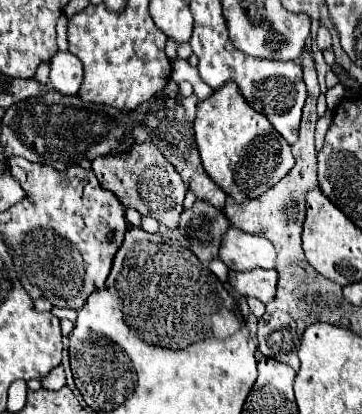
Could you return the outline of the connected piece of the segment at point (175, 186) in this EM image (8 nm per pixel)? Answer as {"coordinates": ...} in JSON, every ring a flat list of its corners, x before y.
{"coordinates":[[137,143,127,157,97,157,93,161,93,173,99,185,111,191,125,207,137,209,141,215,151,215,161,225,175,229,179,225,179,215,183,211,183,199,187,193,187,183,179,177,177,169,167,161,167,157,151,143]]}

